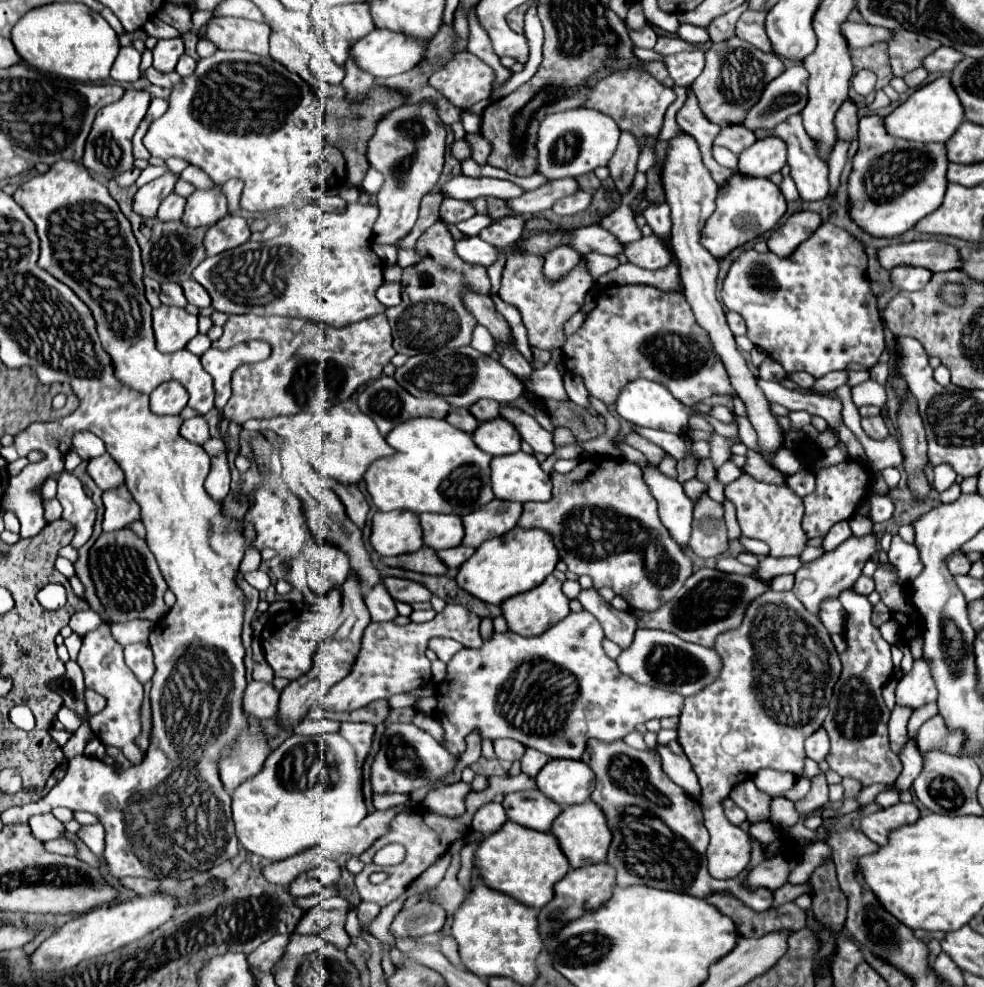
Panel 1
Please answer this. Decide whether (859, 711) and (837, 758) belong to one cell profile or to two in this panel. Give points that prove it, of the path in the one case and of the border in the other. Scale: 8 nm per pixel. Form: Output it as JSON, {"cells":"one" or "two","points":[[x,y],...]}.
{"cells":"one","points":[[856,737]]}

